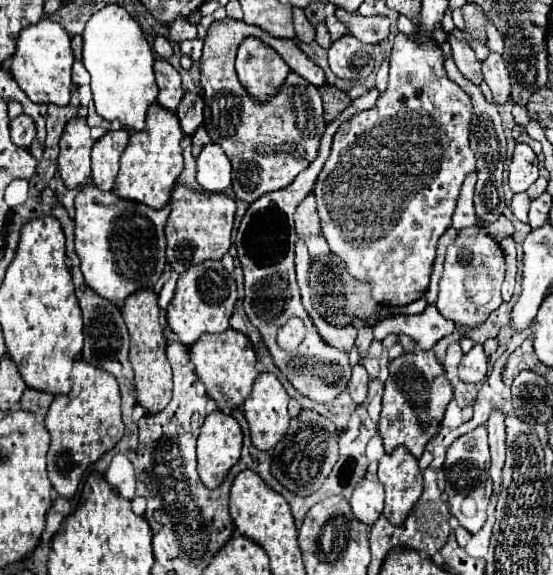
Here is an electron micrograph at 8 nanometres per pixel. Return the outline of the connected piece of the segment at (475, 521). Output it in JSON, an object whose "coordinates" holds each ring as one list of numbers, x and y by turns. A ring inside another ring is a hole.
{"coordinates":[[484,425,462,435,448,449,444,475,446,475,446,495,450,511,460,521,460,525,470,533,480,531,482,525,486,523,486,507,490,501,490,493,486,493,486,489,492,487,488,477,488,467,490,467,490,451,488,451,488,431]]}

